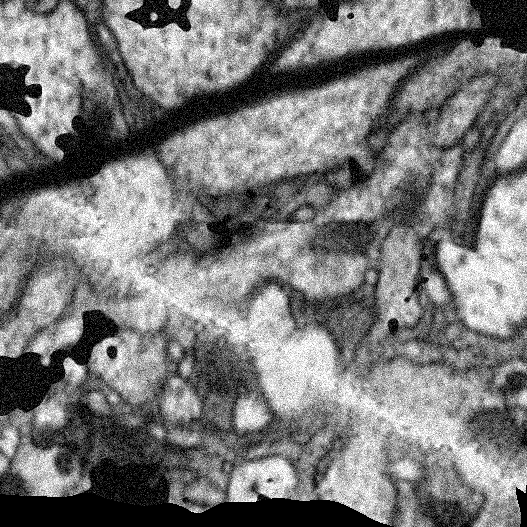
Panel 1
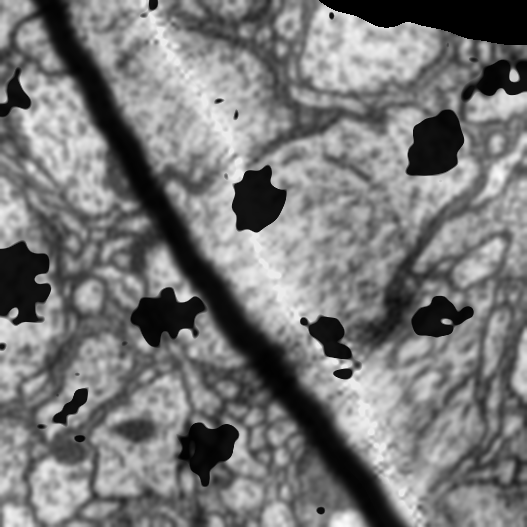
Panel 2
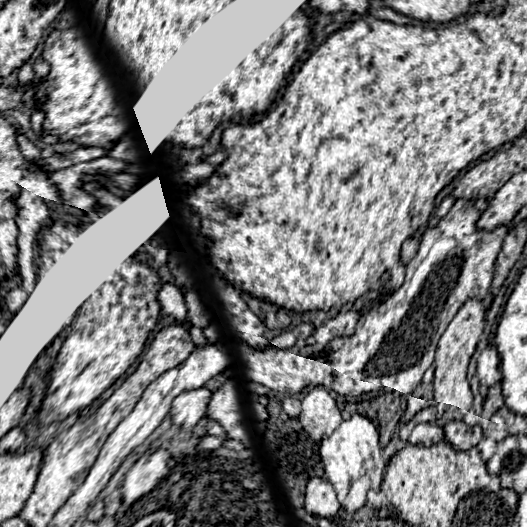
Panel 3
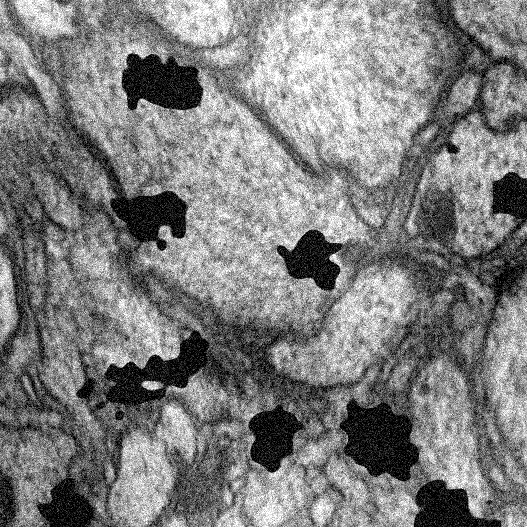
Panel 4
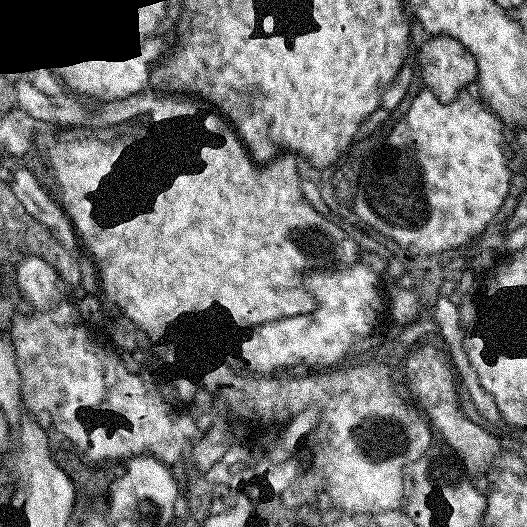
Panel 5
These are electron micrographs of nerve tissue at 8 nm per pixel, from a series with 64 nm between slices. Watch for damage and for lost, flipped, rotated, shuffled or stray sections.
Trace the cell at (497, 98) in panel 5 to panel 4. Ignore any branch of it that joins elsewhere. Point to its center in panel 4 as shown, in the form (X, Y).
(499, 4)

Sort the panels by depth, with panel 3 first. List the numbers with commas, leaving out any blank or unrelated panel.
3, 1, 4, 2, 5

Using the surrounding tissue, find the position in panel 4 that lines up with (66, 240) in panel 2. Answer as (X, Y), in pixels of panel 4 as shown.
(494, 277)

